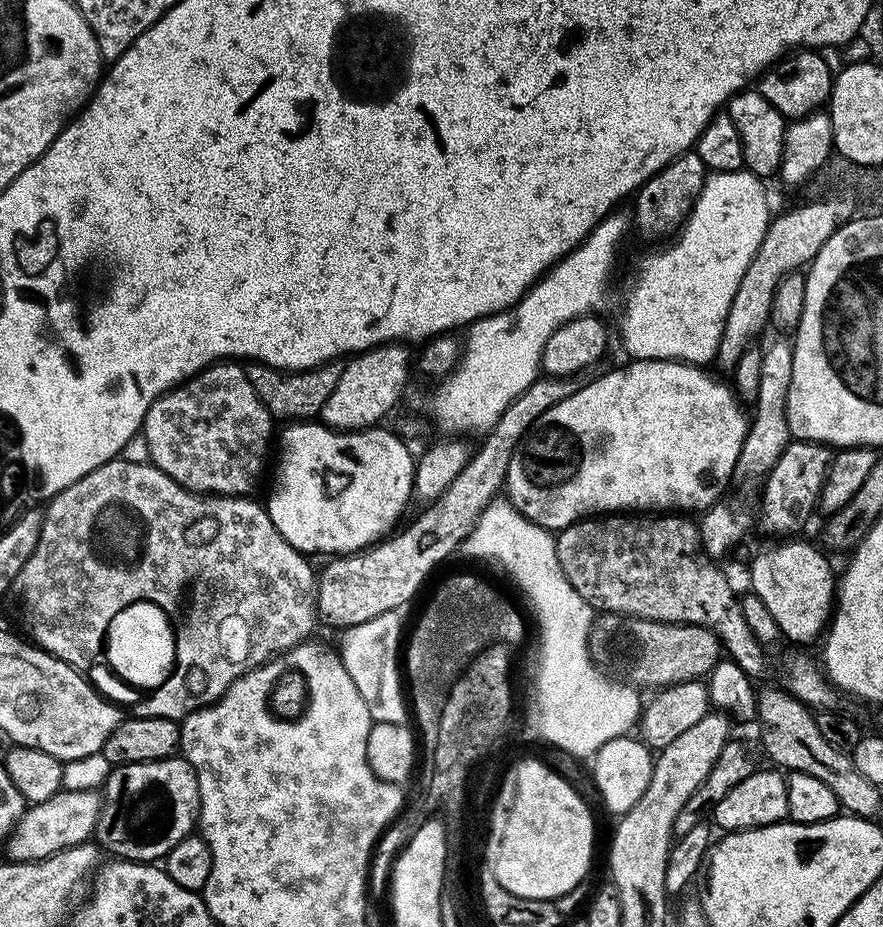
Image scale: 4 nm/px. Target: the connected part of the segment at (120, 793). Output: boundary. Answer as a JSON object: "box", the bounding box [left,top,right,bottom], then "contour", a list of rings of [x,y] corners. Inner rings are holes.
{"box":[95,754,200,862],"contour":[[[177,754],[154,762],[118,764],[102,785],[95,839],[105,853],[121,860],[160,862],[182,838],[193,835],[200,818],[194,766]],[[108,851],[108,852],[107,852]]]}

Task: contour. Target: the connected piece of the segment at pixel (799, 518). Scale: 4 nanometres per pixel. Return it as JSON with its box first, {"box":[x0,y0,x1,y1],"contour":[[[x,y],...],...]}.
{"box":[758,439,834,538],"contour":[[[789,439],[788,444],[782,450],[778,462],[763,477],[764,493],[758,496],[758,528],[764,532],[769,532],[772,538],[788,538],[799,528],[804,528],[808,524],[808,519],[812,516],[812,511],[817,511],[818,497],[822,486],[828,477],[828,465],[832,463],[834,452],[829,445],[819,444],[813,440]]]}

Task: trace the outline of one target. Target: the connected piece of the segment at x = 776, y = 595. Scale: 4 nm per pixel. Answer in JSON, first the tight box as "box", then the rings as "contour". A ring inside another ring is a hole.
{"box":[748,538,838,646],"contour":[[[788,538],[783,542],[772,542],[769,548],[764,548],[752,560],[748,568],[748,580],[752,583],[750,592],[757,595],[770,610],[774,622],[777,623],[781,637],[786,641],[793,640],[796,646],[808,646],[811,640],[819,641],[825,635],[834,611],[834,601],[838,591],[838,580],[828,569],[828,560],[823,551],[816,552],[812,544],[807,544],[800,538]]]}

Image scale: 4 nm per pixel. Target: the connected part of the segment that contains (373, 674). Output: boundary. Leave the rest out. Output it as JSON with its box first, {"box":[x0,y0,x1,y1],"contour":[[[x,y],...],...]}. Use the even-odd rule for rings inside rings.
{"box":[338,611,408,724],"contour":[[[399,611],[384,612],[341,633],[342,640],[340,648],[338,647],[338,655],[357,686],[359,694],[362,695],[363,701],[366,702],[374,722],[402,724],[408,718],[408,704],[405,695],[404,698],[402,696],[401,677],[400,680],[398,678],[398,646],[400,644],[401,647],[402,644],[400,616]]]}

